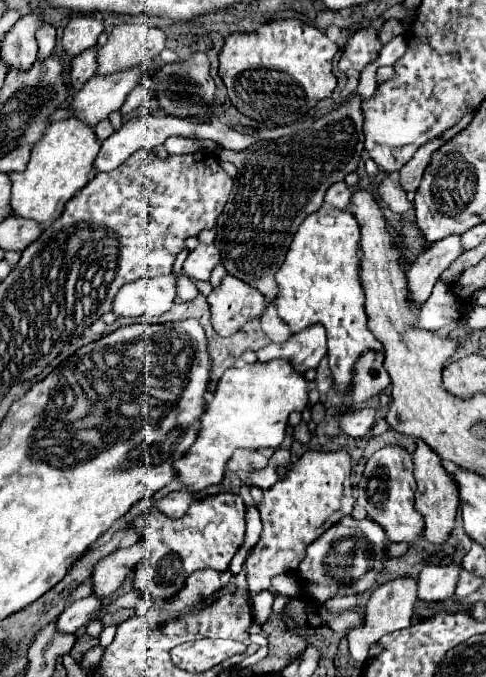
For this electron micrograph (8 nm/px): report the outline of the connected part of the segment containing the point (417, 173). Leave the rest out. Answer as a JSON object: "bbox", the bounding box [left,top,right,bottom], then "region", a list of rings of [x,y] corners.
{"bbox":[401,140,443,192],"region":[[[431,140],[427,144],[423,144],[415,154],[413,158],[407,162],[407,166],[401,168],[401,186],[409,192],[409,190],[417,190],[419,188],[419,182],[421,182],[421,176],[429,164],[429,158],[431,154],[441,146],[443,142],[441,140]]]}

